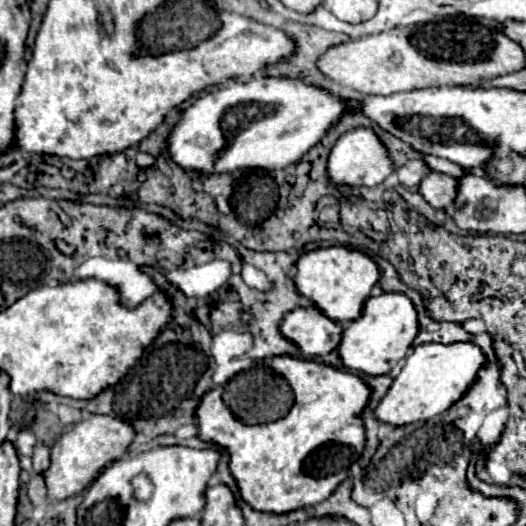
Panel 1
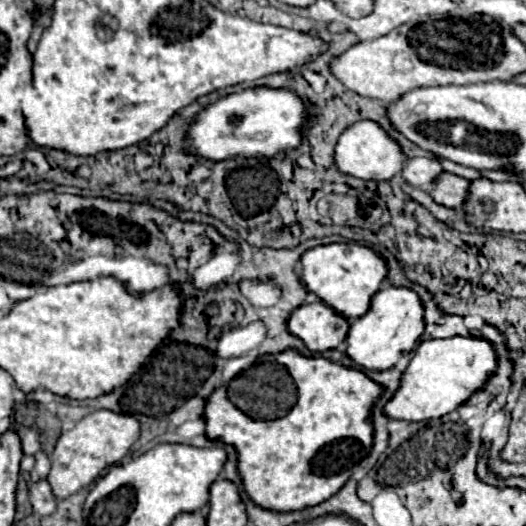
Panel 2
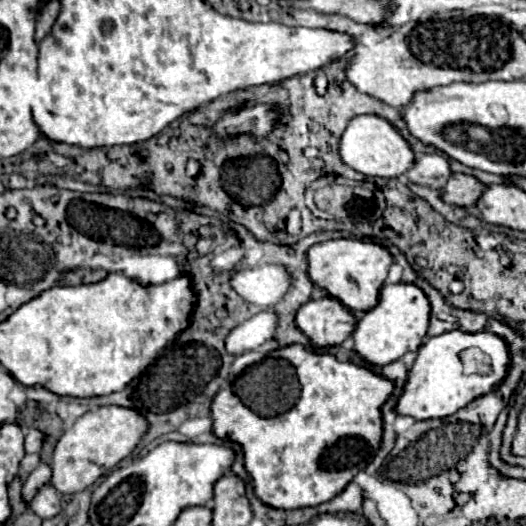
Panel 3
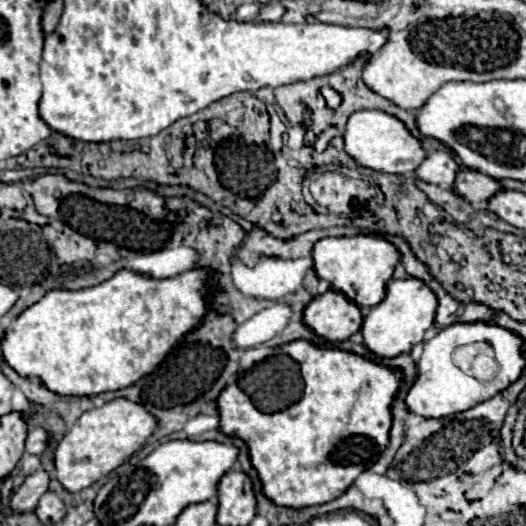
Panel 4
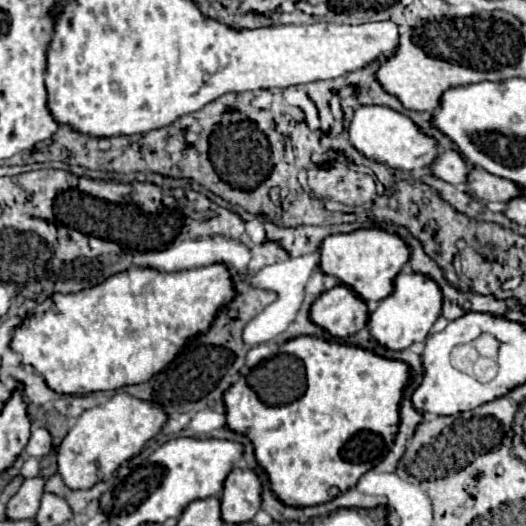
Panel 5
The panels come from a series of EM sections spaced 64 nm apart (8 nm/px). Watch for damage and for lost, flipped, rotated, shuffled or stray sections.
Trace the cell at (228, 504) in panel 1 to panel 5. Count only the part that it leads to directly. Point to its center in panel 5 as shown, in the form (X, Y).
(242, 498)

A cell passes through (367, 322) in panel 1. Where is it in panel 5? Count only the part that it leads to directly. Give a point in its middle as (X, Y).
(406, 317)

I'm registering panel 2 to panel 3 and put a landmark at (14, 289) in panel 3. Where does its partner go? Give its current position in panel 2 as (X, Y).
(14, 289)

